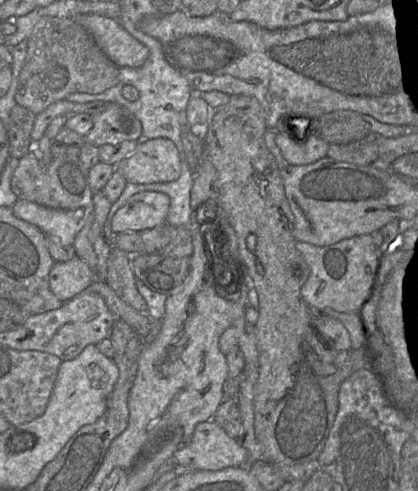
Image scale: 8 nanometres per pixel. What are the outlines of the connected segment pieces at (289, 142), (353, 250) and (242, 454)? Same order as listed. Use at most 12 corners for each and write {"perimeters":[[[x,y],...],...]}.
{"perimeters":[[[312,133],[275,137],[290,165],[327,156],[329,143]],[[372,235],[296,241],[307,306],[356,311],[381,254]],[[212,420],[173,457],[206,471],[246,466],[247,451]]]}

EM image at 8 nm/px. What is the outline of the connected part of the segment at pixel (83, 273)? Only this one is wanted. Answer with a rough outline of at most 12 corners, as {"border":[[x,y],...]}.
{"border":[[77,255],[55,262],[49,287],[62,302],[85,291],[95,271]]}

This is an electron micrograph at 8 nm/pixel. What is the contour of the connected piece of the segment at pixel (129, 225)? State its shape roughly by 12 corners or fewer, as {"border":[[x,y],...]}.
{"border":[[133,195],[113,216],[115,234],[167,223],[169,197]]}

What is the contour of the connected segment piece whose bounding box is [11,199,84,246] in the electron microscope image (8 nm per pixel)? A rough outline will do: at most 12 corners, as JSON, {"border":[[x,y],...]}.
{"border":[[19,199],[14,215],[72,246],[84,209],[53,209]]}

